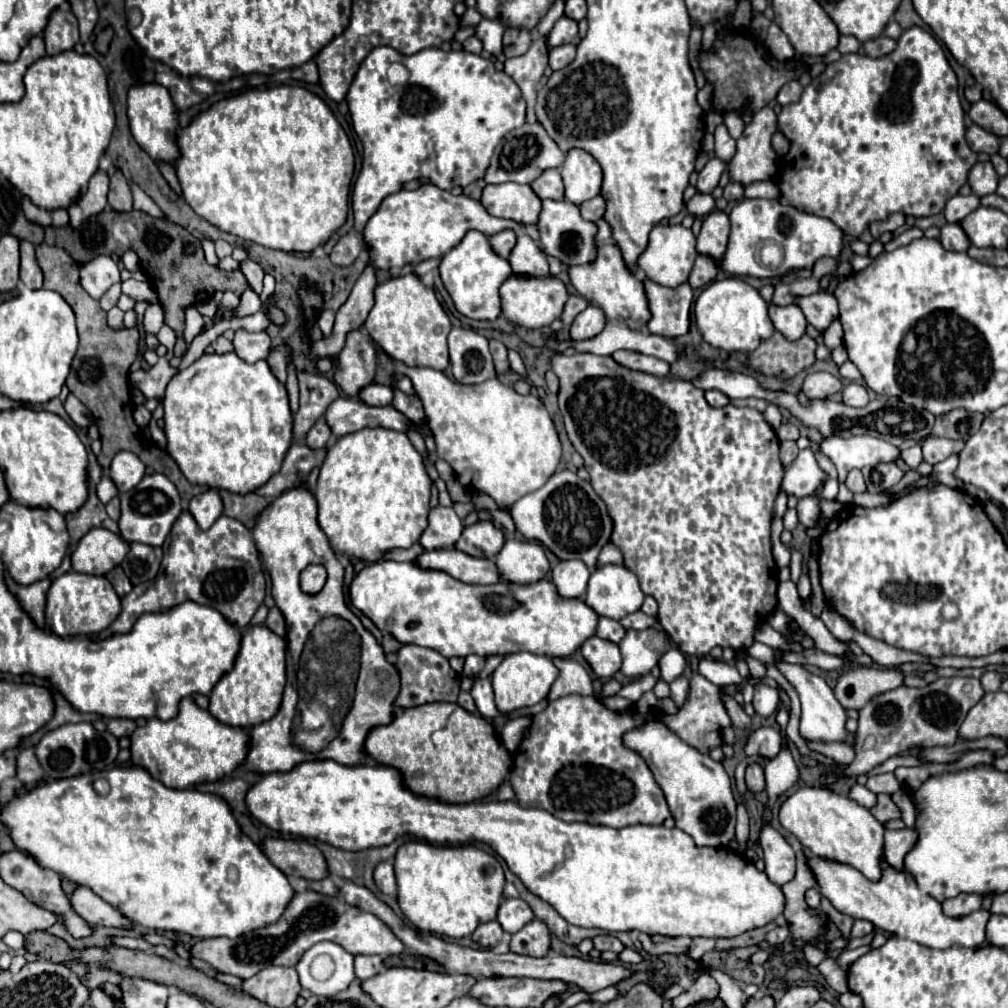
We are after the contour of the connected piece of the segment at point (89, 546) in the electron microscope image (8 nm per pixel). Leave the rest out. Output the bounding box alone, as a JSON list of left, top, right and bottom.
[71,529,129,575]

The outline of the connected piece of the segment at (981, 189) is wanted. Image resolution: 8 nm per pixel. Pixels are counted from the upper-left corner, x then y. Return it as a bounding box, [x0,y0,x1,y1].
[969,161,999,197]

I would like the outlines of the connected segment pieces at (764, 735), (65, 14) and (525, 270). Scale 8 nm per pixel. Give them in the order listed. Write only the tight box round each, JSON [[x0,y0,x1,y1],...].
[[745,727,785,759],[43,9,79,55],[509,235,551,277]]

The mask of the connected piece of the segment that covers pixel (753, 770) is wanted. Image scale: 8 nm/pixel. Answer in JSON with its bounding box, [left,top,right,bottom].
[745,763,765,793]

